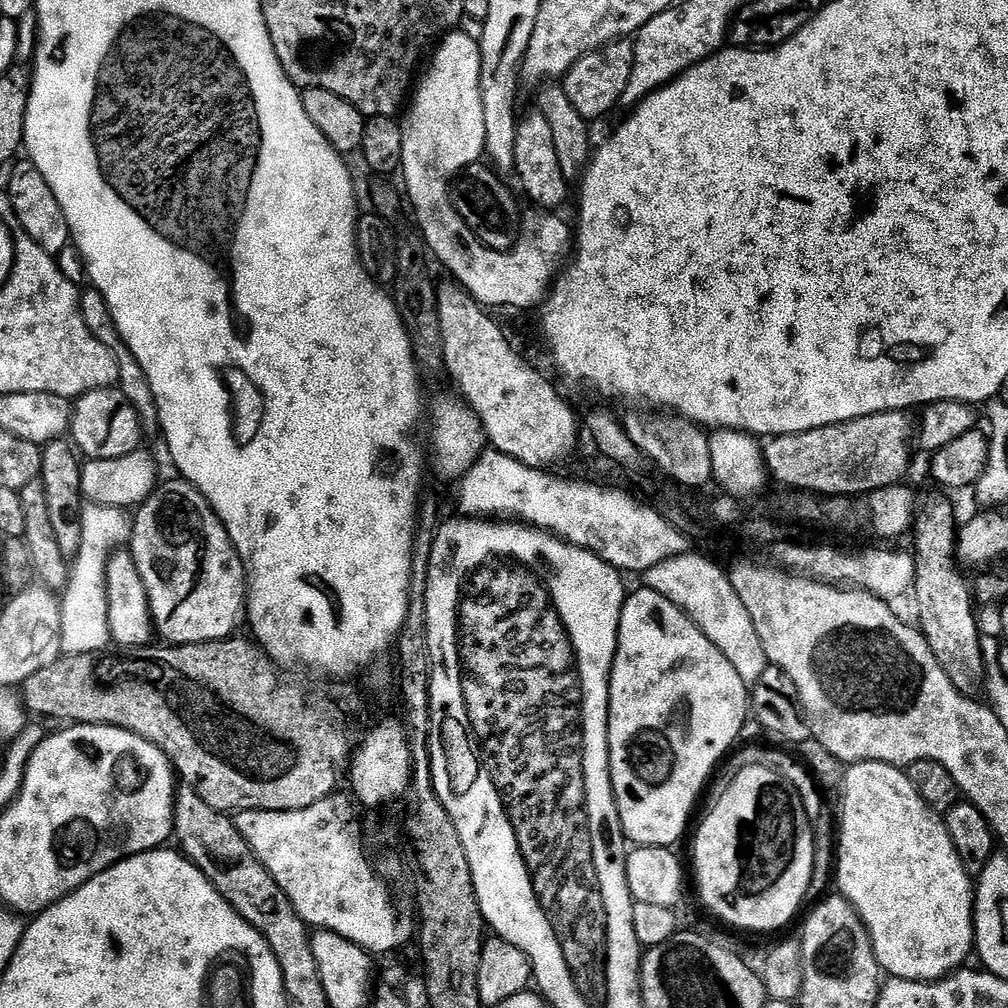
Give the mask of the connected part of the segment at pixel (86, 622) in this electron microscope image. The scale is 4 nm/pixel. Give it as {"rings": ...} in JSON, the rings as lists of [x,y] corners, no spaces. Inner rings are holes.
{"rings":[[[91,502],[83,505],[81,522],[81,544],[70,564],[67,587],[62,592],[61,646],[66,656],[102,652],[109,647],[108,607],[106,606],[106,566],[120,540],[129,535],[130,520],[125,509],[104,508]]]}

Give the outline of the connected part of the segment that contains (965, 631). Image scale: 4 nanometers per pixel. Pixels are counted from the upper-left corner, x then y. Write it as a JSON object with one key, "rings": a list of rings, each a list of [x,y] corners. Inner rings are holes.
{"rings":[[[936,496],[919,509],[914,521],[916,532],[916,608],[920,611],[918,627],[924,633],[934,658],[946,670],[950,682],[964,696],[975,697],[976,691],[986,684],[986,659],[980,649],[982,637],[978,623],[978,608],[974,603],[973,589],[964,581],[958,563],[958,523],[952,504]]]}

